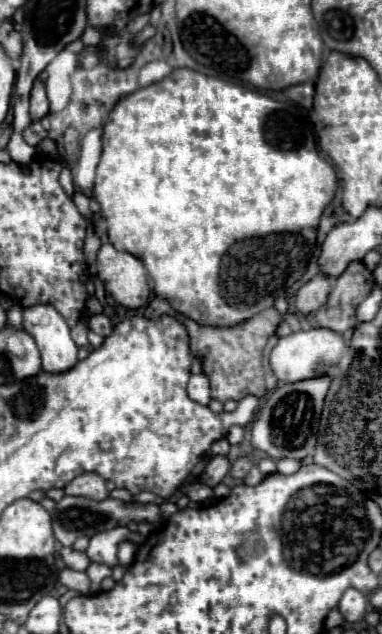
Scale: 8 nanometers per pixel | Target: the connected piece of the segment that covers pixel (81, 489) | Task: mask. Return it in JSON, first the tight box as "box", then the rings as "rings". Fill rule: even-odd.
{"box":[64,473,108,499],"rings":[[[96,473],[78,475],[76,479],[72,479],[72,483],[68,483],[64,491],[66,495],[80,495],[80,497],[90,497],[90,499],[106,499],[108,497],[106,481]]]}

